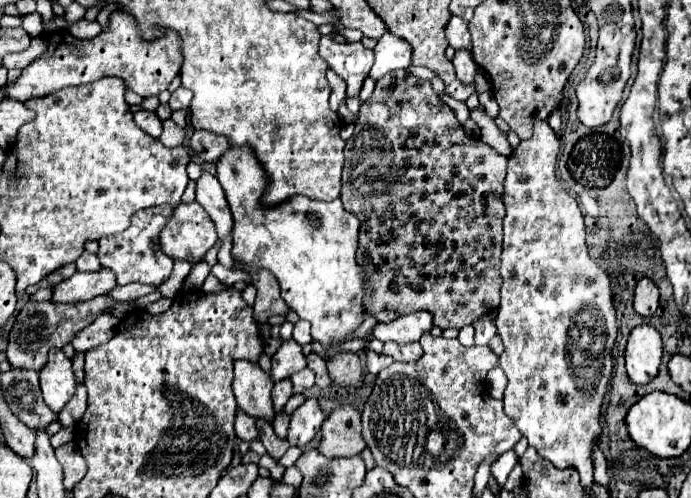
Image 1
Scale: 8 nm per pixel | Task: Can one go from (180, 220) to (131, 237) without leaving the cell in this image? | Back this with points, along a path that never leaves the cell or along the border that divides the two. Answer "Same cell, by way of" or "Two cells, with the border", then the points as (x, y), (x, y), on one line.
Two cells, with the border (173, 207), (172, 215), (165, 227), (162, 228), (161, 237), (159, 237), (159, 245), (162, 252), (173, 261)

